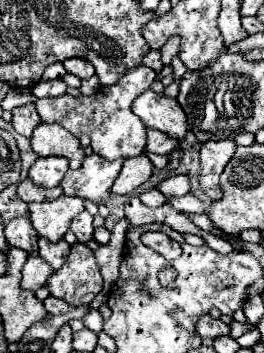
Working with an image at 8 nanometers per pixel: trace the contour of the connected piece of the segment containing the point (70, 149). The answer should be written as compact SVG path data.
M39 124L31 136L31 146L37 156L63 156L69 160L69 168L83 164L83 146L77 136L65 130L61 124Z

